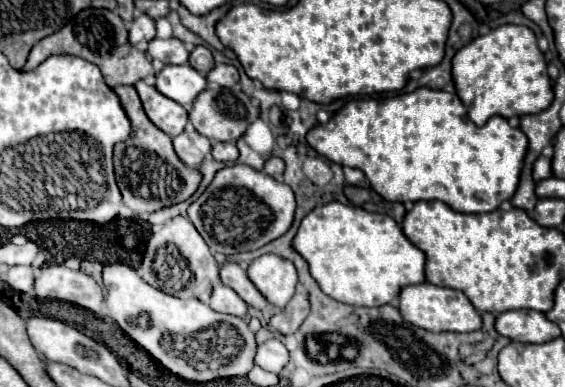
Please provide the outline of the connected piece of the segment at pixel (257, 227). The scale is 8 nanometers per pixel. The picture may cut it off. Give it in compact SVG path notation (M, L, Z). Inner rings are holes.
M232 165L232 167L224 167L222 171L216 173L210 187L200 195L200 199L196 203L190 205L188 217L214 253L234 255L234 253L242 253L242 251L260 249L268 241L282 237L294 223L294 211L296 211L296 199L294 199L294 191L290 189L290 185L280 183L280 181L272 179L268 173L256 171L248 165Z

